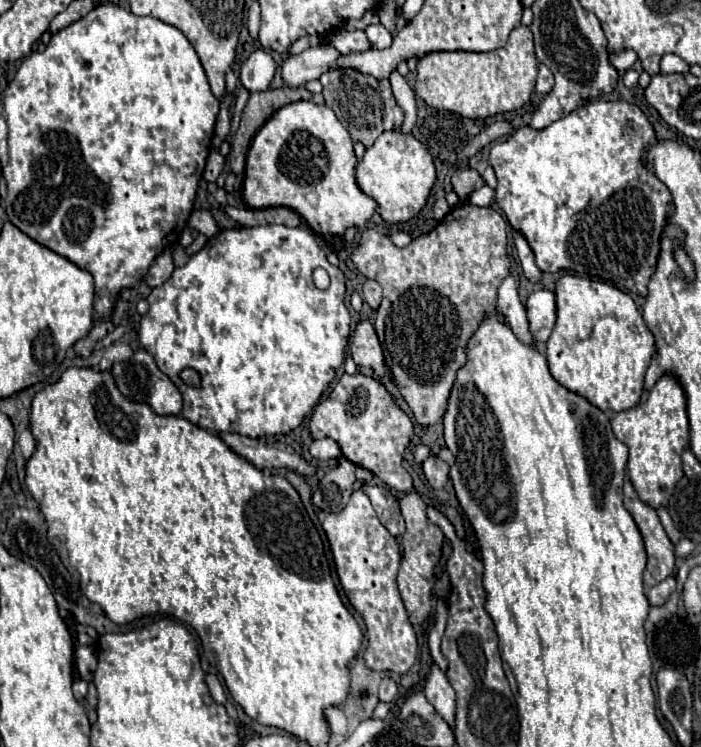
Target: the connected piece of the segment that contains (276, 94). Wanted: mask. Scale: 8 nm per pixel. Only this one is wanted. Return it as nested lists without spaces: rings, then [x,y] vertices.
[[[283,86],[275,90],[265,90],[265,92],[253,92],[243,108],[239,130],[233,136],[233,150],[229,154],[231,170],[235,176],[241,176],[245,170],[245,154],[249,150],[251,138],[255,132],[265,124],[265,120],[277,112],[281,106],[297,102],[297,100],[311,100],[311,92],[305,86]]]

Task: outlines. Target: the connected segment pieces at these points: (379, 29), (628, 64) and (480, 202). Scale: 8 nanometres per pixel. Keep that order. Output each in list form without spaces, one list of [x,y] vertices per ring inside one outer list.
[[[369,24],[365,28],[365,34],[367,34],[373,48],[381,50],[381,48],[387,48],[391,44],[391,34],[383,24]]]
[[[608,49],[608,54],[610,63],[618,71],[626,71],[632,68],[633,64],[638,60],[636,52],[631,49],[619,53],[615,53],[611,49]]]
[[[483,186],[483,188],[475,190],[475,192],[469,196],[469,202],[471,202],[471,204],[477,204],[477,206],[489,206],[493,198],[495,198],[495,190],[489,188],[489,186]]]

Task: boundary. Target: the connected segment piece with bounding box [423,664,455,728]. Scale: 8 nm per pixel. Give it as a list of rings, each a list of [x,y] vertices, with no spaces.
[[[433,664],[431,674],[425,682],[425,696],[435,706],[435,710],[441,714],[441,718],[455,728],[455,690],[447,682],[445,672],[439,670],[437,664]]]

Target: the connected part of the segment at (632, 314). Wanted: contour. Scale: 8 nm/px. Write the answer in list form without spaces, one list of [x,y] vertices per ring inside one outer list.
[[[563,274],[555,282],[553,292],[557,306],[557,322],[547,340],[547,362],[553,378],[559,384],[563,384],[567,390],[587,398],[603,412],[607,410],[623,412],[633,408],[641,398],[643,378],[655,354],[655,340],[651,340],[651,332],[647,332],[645,320],[637,310],[633,298],[611,284],[571,276],[571,274]]]

